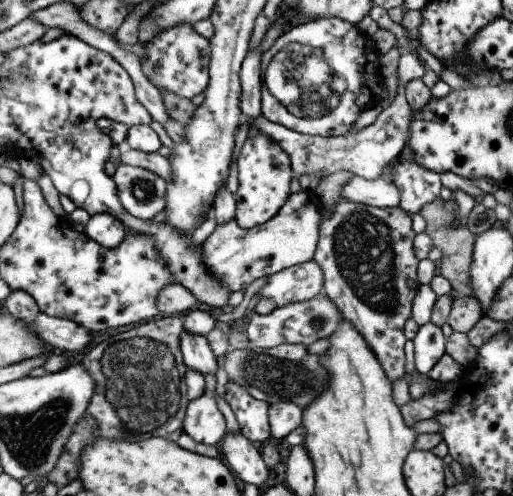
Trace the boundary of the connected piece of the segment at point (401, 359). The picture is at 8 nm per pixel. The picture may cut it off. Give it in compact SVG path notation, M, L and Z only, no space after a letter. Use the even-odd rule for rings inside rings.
M340 198L329 214L320 214L319 238L314 252L315 260L323 268L324 295L328 295L340 310L342 317L349 320L379 360L389 382L405 376L405 322L412 318L412 302L417 288L419 259L413 250L415 232L411 228L411 216L399 207L379 208L349 202Z

